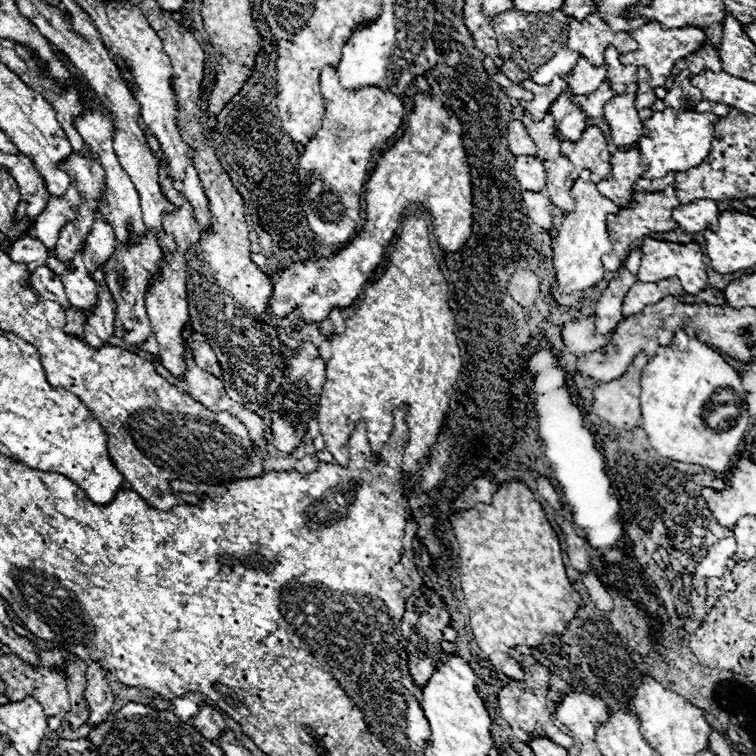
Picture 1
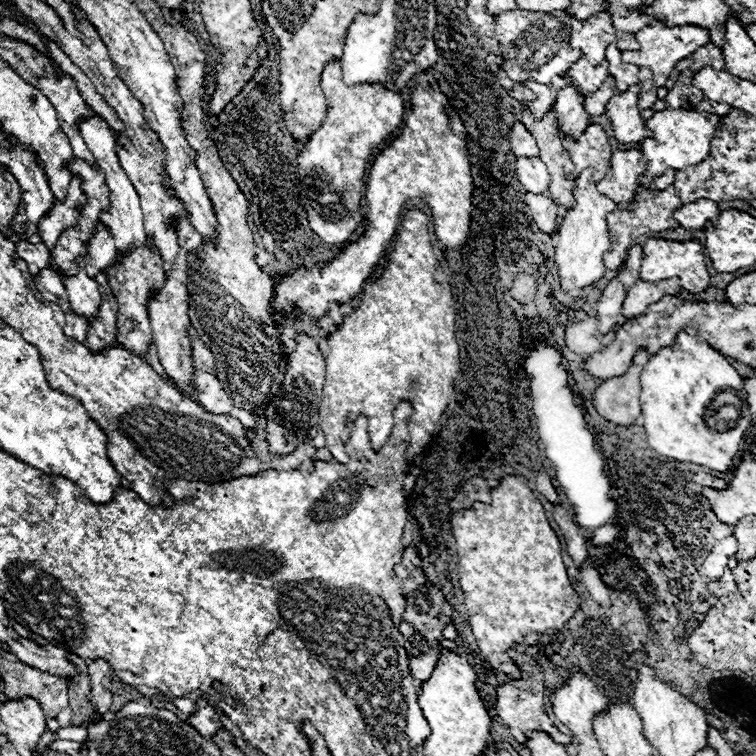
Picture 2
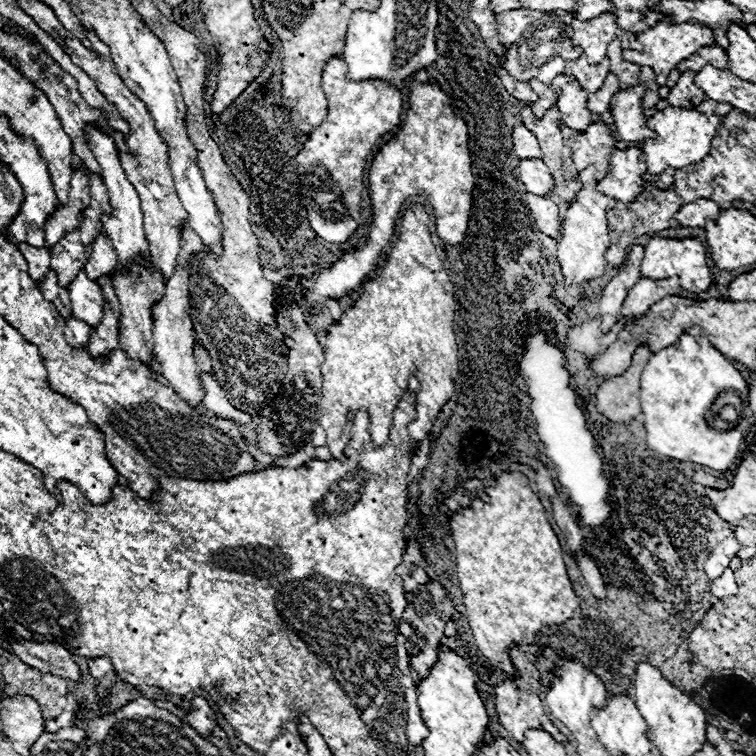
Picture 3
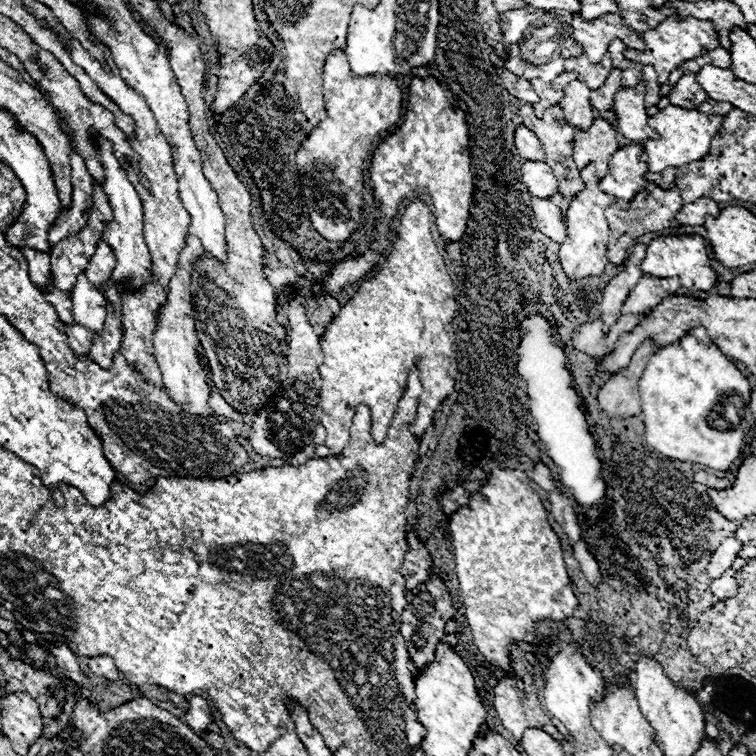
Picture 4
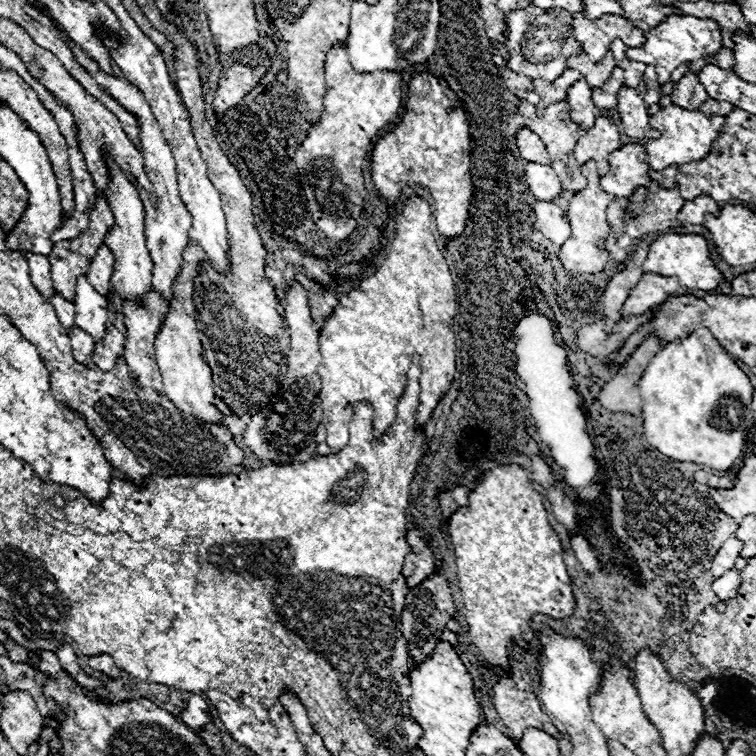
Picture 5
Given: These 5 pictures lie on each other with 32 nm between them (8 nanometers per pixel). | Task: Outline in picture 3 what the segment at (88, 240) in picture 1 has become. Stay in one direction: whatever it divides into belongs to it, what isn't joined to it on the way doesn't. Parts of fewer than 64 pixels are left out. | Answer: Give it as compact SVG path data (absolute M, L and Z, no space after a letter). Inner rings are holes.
M100 232L92 244L92 254L88 256L88 262L84 266L88 278L96 282L100 276L108 276L114 270L116 262L118 262L118 256L112 246L112 240L106 238L104 232Z

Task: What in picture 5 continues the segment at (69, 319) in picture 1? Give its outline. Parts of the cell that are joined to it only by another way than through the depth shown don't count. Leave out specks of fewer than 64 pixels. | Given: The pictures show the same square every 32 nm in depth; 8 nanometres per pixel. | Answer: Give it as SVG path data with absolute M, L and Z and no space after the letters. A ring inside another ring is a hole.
M74 326L74 328L68 332L68 336L70 336L70 346L72 346L74 354L76 354L76 360L92 364L94 338L92 338L90 334L86 334L86 332L84 332L82 328L78 328L78 326Z

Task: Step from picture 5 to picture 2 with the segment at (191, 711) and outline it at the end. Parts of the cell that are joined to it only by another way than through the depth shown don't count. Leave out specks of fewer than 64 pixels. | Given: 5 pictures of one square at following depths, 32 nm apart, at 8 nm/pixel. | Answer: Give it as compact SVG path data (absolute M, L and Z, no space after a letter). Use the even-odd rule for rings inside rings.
M198 700L196 704L198 704L198 710L188 718L188 724L194 726L200 734L204 734L204 738L212 740L216 736L216 732L220 728L224 728L222 720L216 714L216 710L212 706L208 706L206 700Z

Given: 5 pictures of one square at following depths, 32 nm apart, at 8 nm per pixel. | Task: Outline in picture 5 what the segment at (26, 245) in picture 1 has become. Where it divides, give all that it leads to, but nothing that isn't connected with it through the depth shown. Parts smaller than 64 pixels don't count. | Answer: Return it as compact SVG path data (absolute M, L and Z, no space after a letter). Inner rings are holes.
M26 252L24 256L26 256L28 266L30 266L32 284L40 290L40 294L44 294L44 298L50 298L54 288L52 288L52 280L50 280L50 262L48 262L48 258L42 256L42 254L32 254L32 252Z

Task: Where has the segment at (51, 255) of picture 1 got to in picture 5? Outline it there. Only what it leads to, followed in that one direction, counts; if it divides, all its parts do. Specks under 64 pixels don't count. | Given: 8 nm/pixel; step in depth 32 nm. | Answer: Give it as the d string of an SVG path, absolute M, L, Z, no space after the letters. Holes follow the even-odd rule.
M80 276L76 282L76 296L74 296L74 310L76 310L76 326L92 334L94 340L100 340L106 330L106 316L108 316L108 300L98 294L86 276Z

